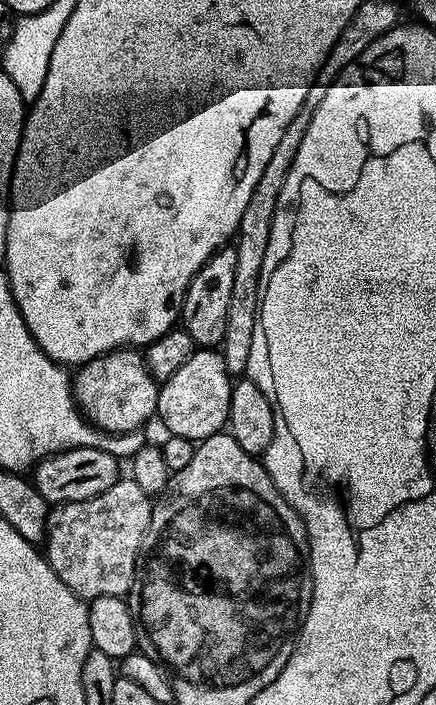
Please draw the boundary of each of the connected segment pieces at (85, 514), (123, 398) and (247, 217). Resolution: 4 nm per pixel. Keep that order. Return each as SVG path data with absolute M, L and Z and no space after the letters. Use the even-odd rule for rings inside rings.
M121 478L110 490L94 498L78 502L66 502L55 505L48 513L48 531L42 545L43 555L48 565L70 586L72 593L85 602L103 596L127 597L133 591L138 580L138 561L140 547L152 517L153 497L148 496L131 478Z
M130 348L104 352L75 369L72 398L85 420L101 432L140 432L148 419L156 416L160 384L150 374L143 355ZM76 372L76 376L75 376Z
M313 86L306 94L306 102L302 102L290 126L286 126L286 134L282 134L282 142L274 146L274 154L270 154L270 162L266 162L266 170L262 170L262 178L258 178L258 186L254 186L254 194L250 194L250 202L246 202L242 222L238 222L238 230L234 237L236 249L234 290L230 293L230 306L226 310L226 334L222 345L222 355L229 373L240 374L247 369L250 342L254 342L254 330L258 326L260 311L260 271L262 262L266 258L266 246L270 246L270 230L274 222L278 198L286 182L286 174L290 174L294 154L298 154L298 146L310 126L310 118L314 110L318 110L318 102L322 102L323 97L324 88L320 86Z

